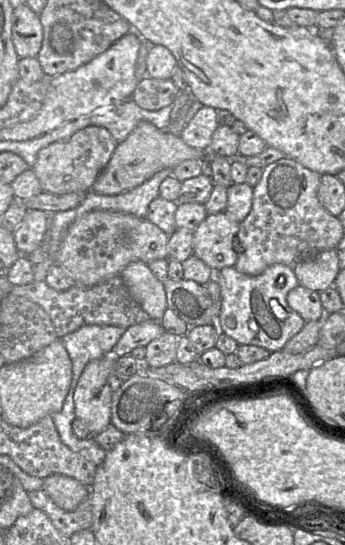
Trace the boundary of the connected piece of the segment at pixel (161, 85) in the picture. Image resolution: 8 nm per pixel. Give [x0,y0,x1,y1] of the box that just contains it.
[130,75,179,111]

